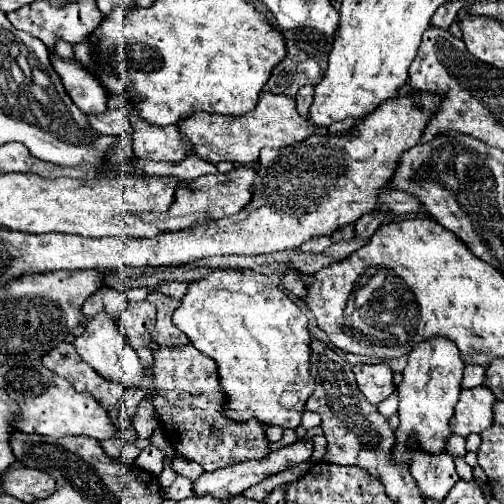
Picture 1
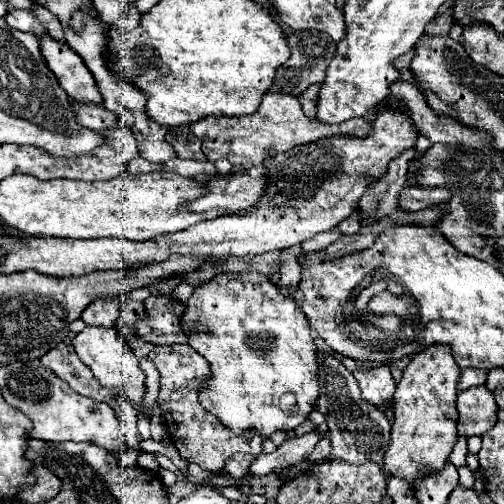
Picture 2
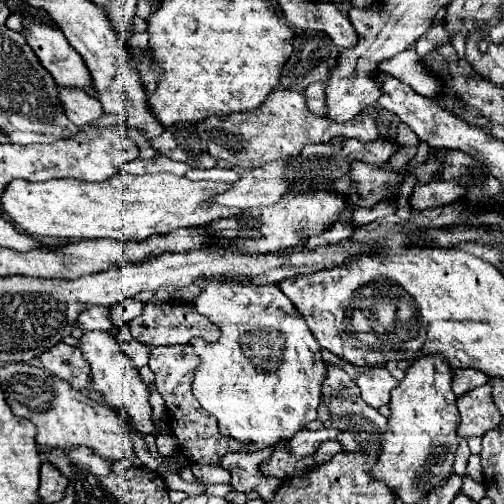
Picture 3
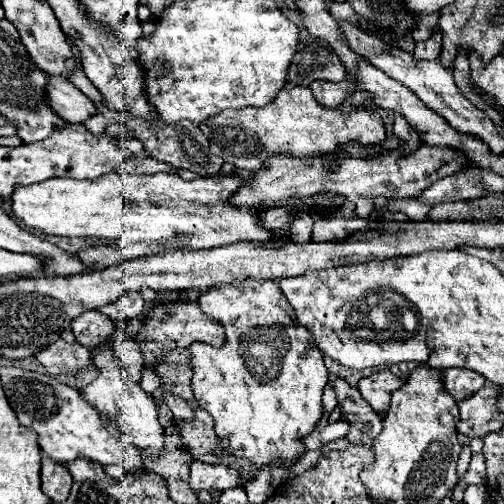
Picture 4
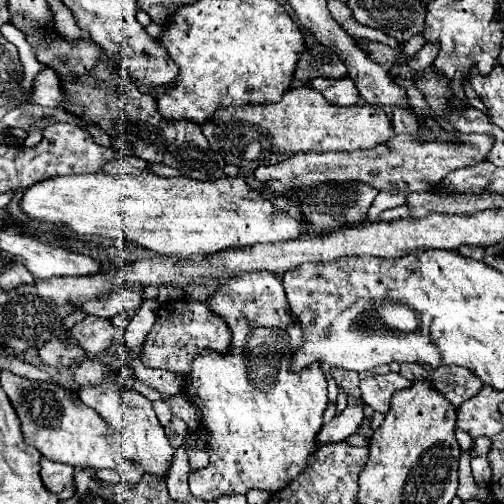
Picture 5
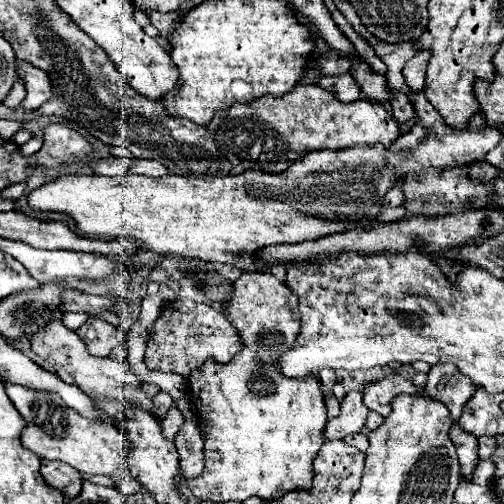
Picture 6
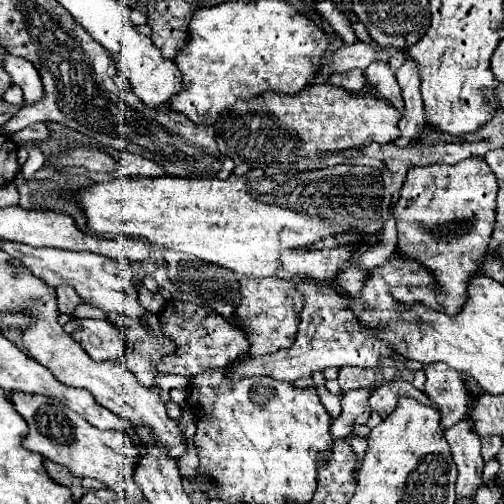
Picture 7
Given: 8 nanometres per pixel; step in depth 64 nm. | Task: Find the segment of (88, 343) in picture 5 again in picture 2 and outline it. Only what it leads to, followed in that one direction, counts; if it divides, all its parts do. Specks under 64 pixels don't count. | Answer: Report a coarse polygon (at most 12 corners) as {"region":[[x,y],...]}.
{"region":[[96,300],[82,312],[86,324],[114,326],[120,300]]}

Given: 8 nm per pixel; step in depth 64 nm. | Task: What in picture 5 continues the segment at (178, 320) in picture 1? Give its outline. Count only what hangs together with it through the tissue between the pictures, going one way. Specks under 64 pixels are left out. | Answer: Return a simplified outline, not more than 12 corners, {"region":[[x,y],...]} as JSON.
{"region":[[280,278],[206,300],[228,324],[186,394],[212,436],[190,492],[276,492],[328,406]]}

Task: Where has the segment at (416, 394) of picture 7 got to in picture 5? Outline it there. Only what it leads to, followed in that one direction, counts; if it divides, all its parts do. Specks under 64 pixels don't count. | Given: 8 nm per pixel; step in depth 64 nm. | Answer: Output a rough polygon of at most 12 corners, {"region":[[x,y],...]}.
{"region":[[396,372],[368,376],[360,398],[386,414],[396,390],[412,382]]}

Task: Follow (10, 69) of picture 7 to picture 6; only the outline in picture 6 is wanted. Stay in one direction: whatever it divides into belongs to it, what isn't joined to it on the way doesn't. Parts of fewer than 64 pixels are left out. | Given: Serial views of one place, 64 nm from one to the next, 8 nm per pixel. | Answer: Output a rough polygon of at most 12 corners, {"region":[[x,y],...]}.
{"region":[[18,60],[26,80],[24,108],[40,108],[52,98],[48,72]]}

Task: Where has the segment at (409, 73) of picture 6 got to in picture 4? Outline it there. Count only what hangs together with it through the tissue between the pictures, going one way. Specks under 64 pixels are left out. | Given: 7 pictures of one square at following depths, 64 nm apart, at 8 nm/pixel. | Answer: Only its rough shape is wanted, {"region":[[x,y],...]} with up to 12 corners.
{"region":[[440,32],[416,44],[414,58],[436,60],[442,52]]}

